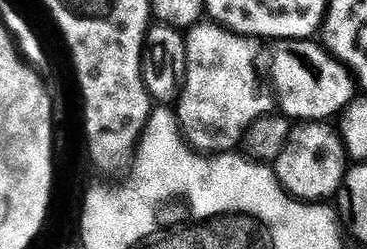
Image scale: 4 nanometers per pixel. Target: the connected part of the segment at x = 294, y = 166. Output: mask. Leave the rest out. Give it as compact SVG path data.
M308 121L304 125L295 126L289 137L289 143L284 149L284 153L280 155L274 164L274 172L278 178L278 182L282 184L283 190L289 192L296 199L301 199L303 202L325 202L330 198L346 179L348 171L347 161L350 161L349 152L346 150L345 142L342 140L341 132L326 121Z

